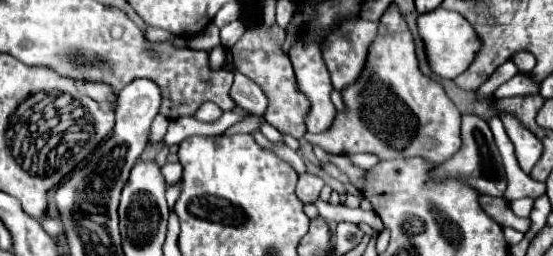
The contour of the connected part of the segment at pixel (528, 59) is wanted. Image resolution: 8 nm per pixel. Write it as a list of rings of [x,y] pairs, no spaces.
[[[517,51],[513,57],[511,57],[511,61],[517,65],[517,69],[519,71],[531,71],[533,67],[535,67],[535,57],[531,55],[531,53],[527,53],[527,51]]]

